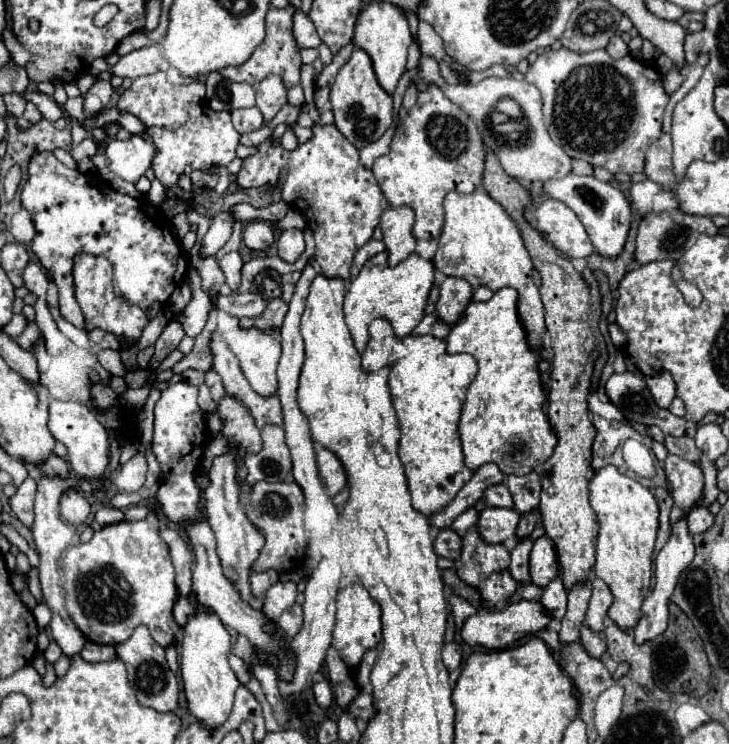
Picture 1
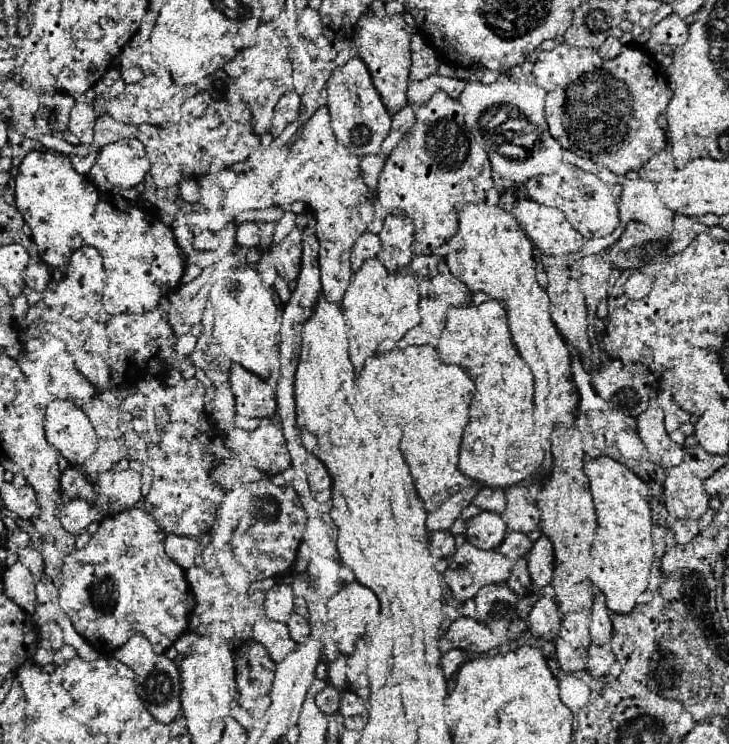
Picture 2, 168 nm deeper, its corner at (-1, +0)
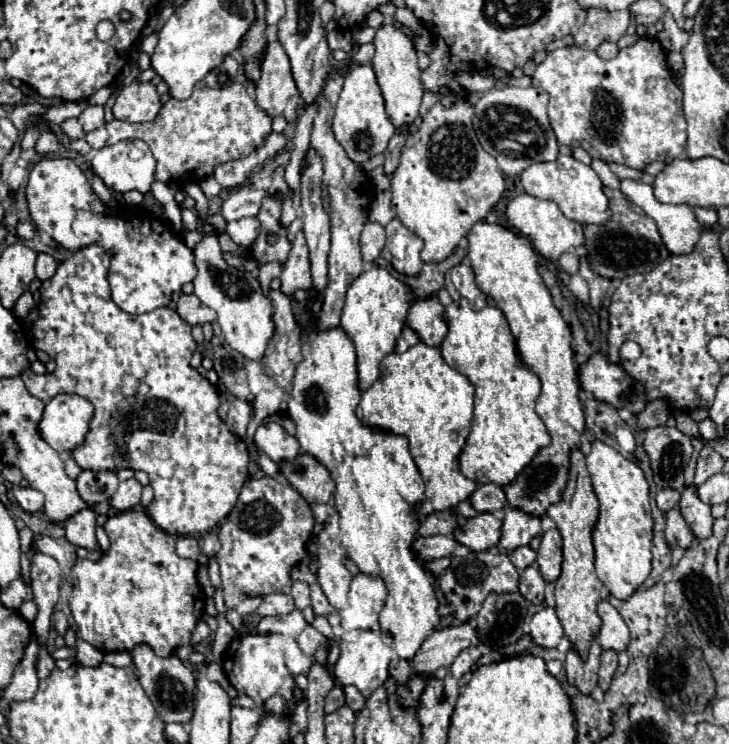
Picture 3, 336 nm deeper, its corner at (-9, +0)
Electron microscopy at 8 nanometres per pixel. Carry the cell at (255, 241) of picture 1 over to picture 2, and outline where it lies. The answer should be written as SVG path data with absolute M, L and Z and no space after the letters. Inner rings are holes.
M243 221L237 227L237 243L241 247L257 247L259 245L259 225L255 221Z

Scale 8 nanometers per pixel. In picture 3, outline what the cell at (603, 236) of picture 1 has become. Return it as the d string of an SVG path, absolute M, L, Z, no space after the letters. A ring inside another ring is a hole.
M559 155L555 163L535 163L521 173L521 183L525 191L537 199L549 199L559 205L565 217L581 225L605 225L611 217L609 199L603 193L603 183L599 175L589 167L573 159L571 155Z

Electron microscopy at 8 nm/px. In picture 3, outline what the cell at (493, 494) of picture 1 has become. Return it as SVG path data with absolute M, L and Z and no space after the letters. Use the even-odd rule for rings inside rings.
M487 483L487 485L477 487L477 491L471 495L471 505L477 511L493 513L493 511L499 511L507 505L507 497L505 497L505 491L499 485Z

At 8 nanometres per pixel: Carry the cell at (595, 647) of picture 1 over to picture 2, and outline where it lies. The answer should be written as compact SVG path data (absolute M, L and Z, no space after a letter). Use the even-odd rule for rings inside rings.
M591 643L591 647L589 647L589 663L587 663L587 669L589 669L591 675L595 675L595 677L605 675L613 661L615 661L615 653L611 653L609 647Z

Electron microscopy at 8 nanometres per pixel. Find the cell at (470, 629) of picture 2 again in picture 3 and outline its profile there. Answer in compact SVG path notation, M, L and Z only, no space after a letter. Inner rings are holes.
M461 623L461 625L451 625L439 631L433 631L421 649L417 651L415 659L409 661L393 661L389 673L397 679L397 683L409 681L415 673L437 673L441 667L449 667L457 653L461 653L467 647L479 645L481 637L477 629L471 623Z

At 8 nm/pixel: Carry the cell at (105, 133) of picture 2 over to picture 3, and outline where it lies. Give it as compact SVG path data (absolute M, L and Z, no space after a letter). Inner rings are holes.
M201 81L195 85L189 99L177 101L171 97L155 121L125 123L113 119L101 129L88 133L85 140L93 149L103 149L115 145L119 139L143 139L157 159L157 181L201 181L203 177L213 175L213 169L217 165L247 157L265 143L265 137L271 131L271 117L255 103L247 91L249 87L237 81L225 89L211 89Z

